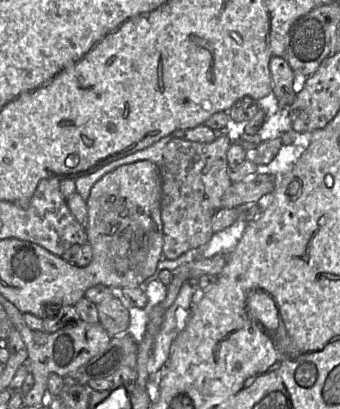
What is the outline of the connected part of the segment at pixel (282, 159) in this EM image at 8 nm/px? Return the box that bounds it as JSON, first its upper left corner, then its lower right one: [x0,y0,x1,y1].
[257,133,310,182]

